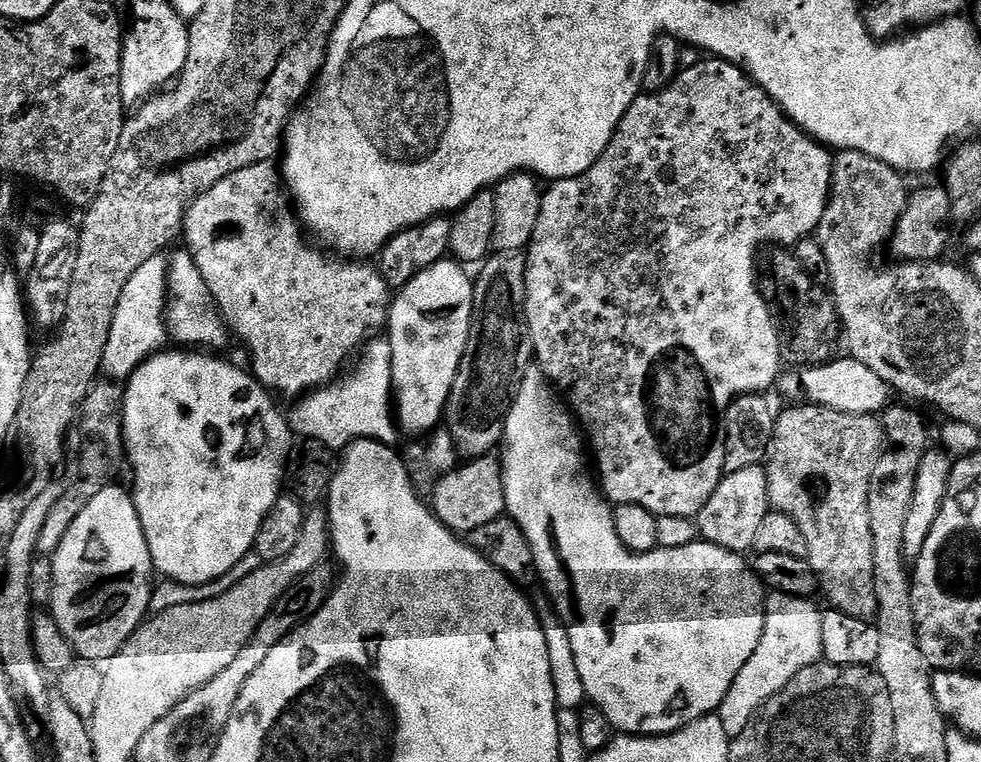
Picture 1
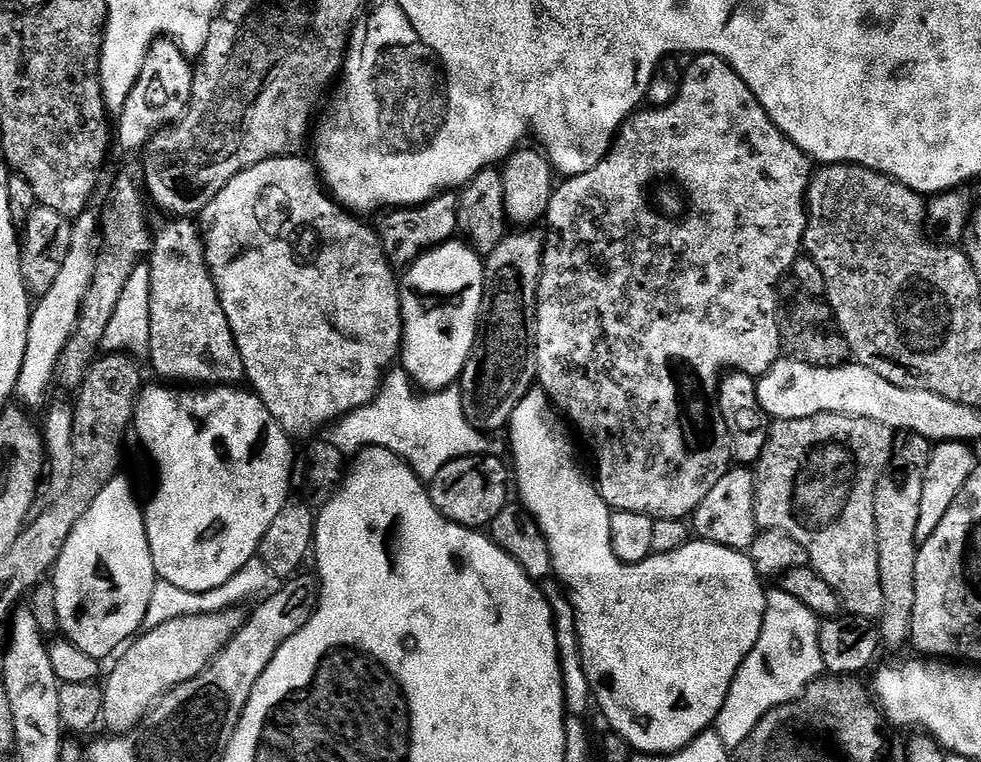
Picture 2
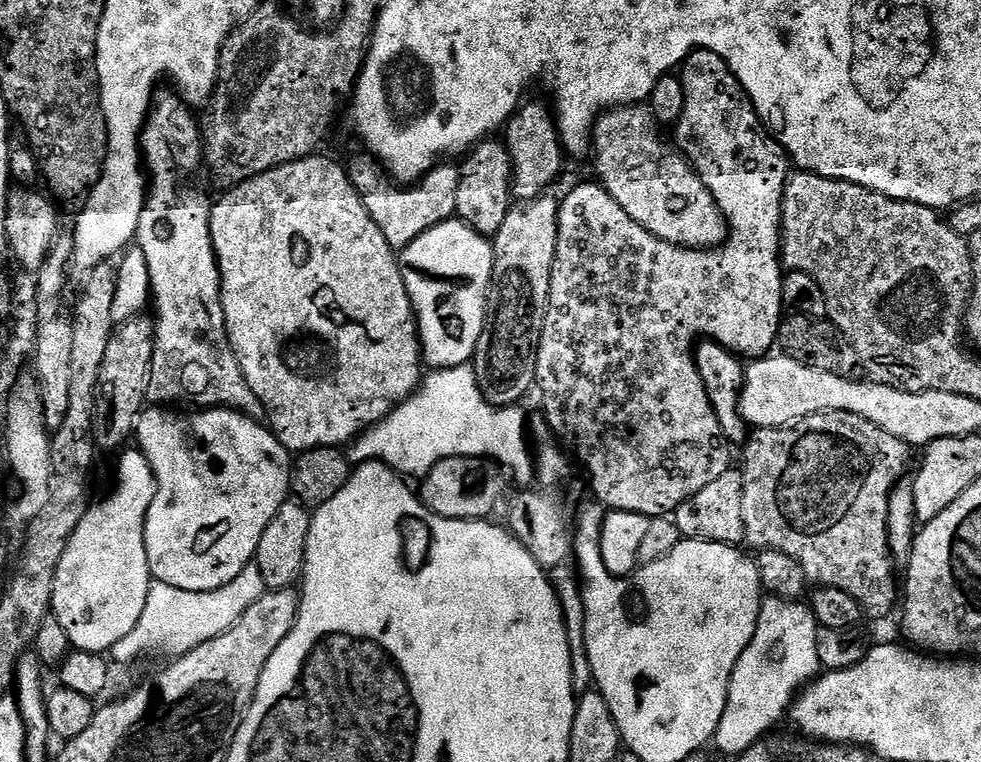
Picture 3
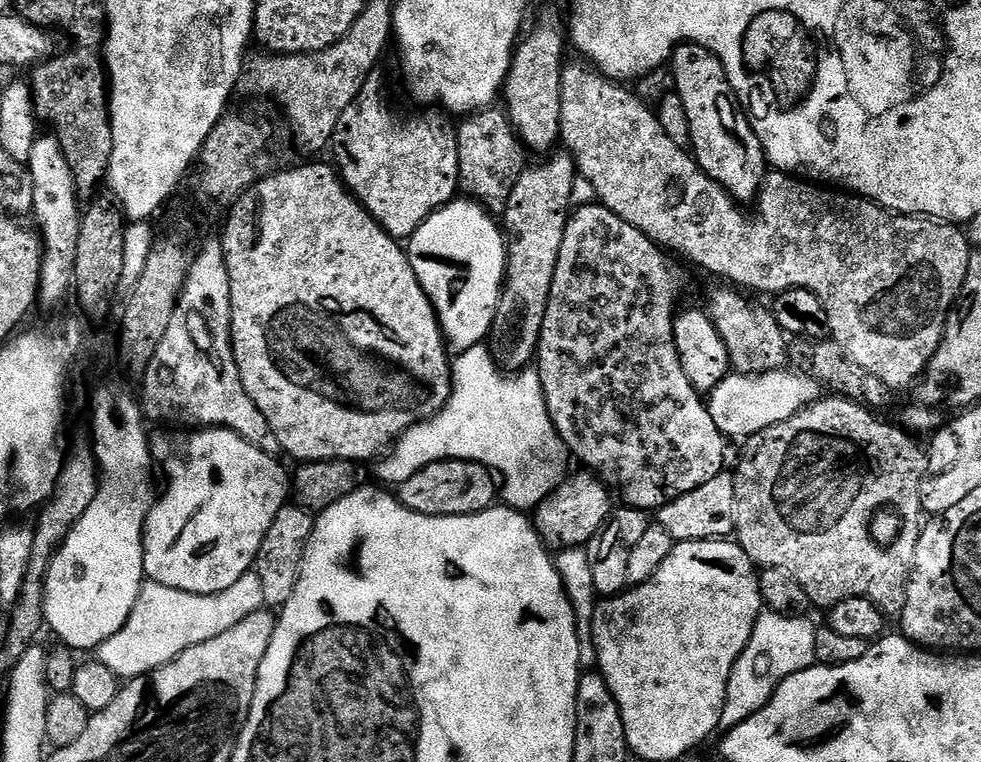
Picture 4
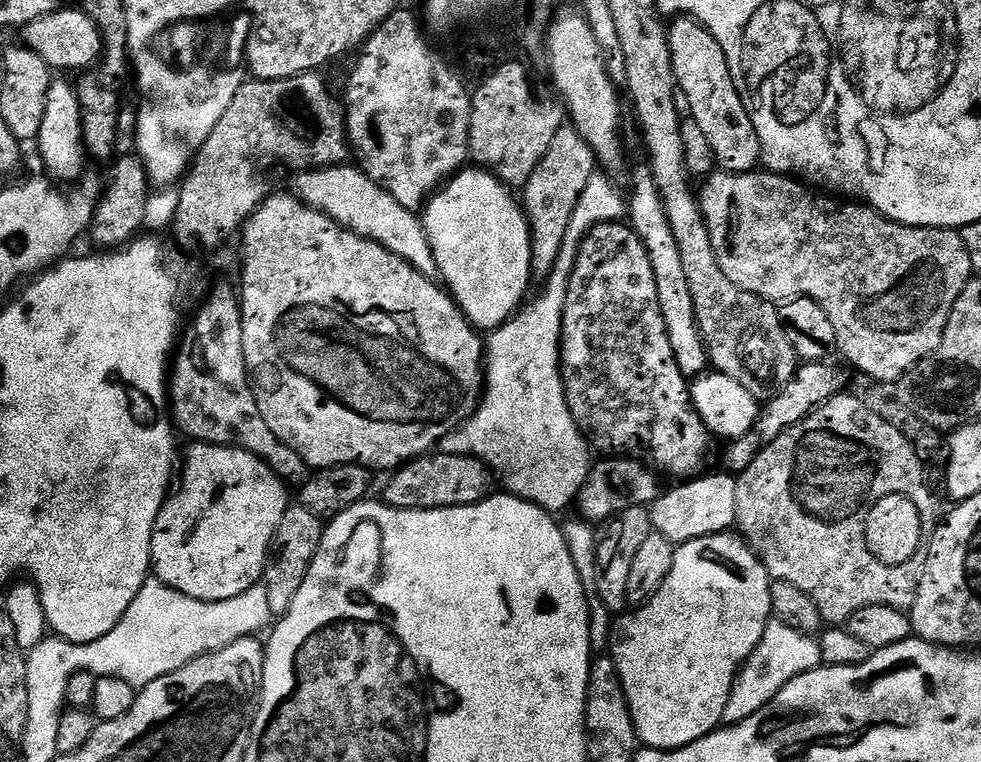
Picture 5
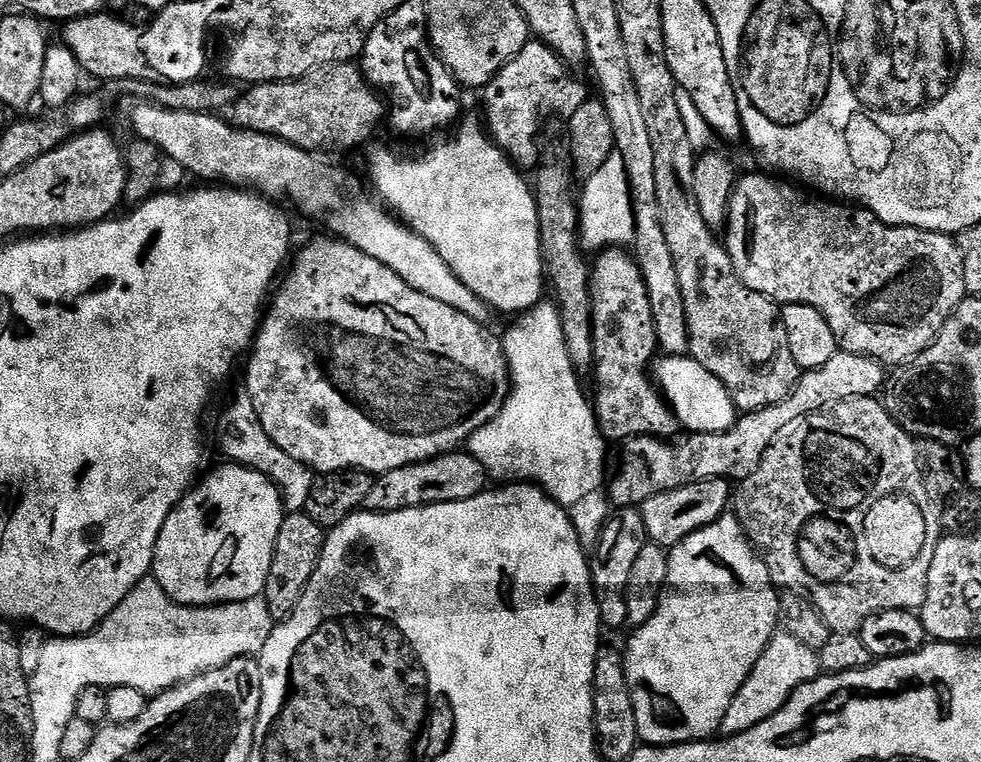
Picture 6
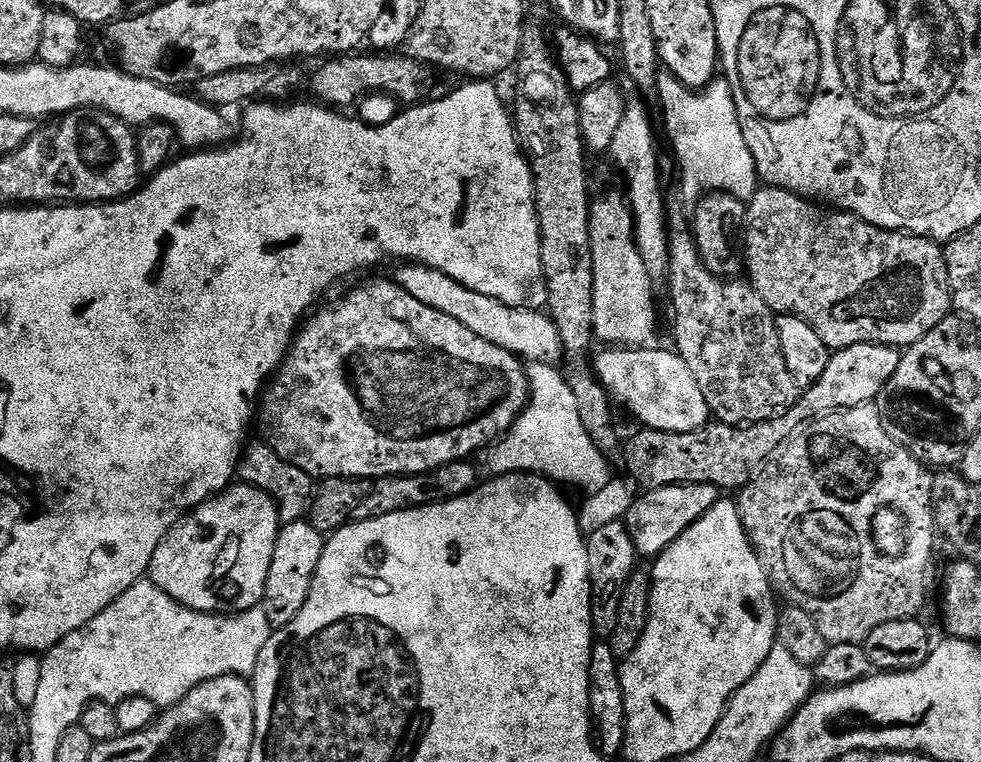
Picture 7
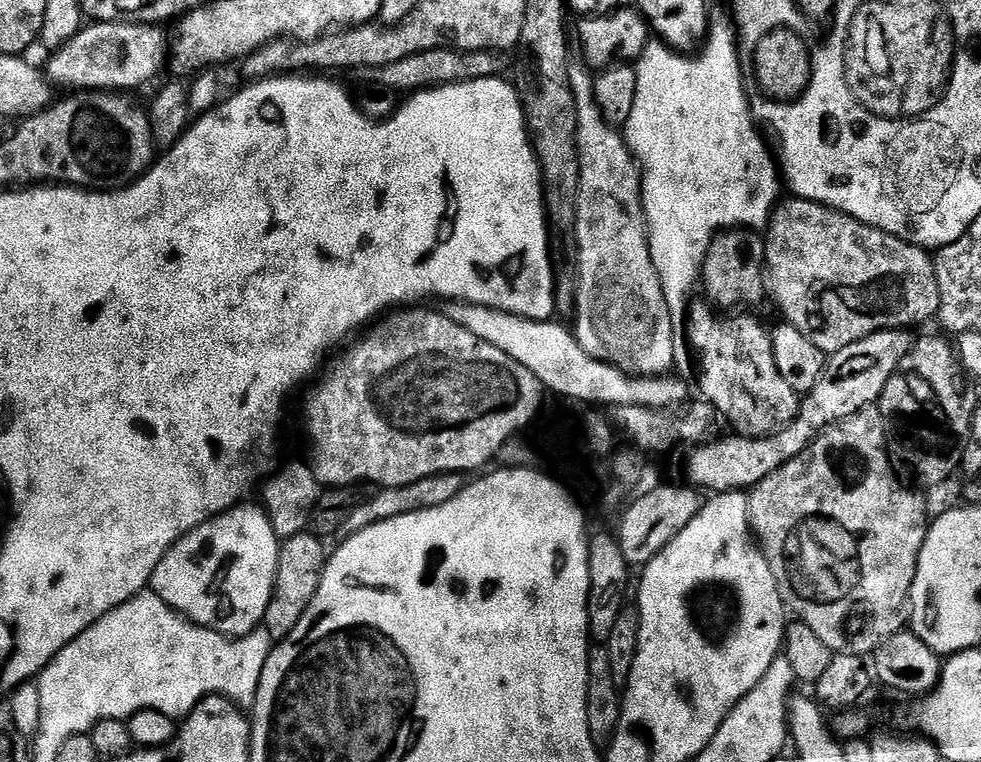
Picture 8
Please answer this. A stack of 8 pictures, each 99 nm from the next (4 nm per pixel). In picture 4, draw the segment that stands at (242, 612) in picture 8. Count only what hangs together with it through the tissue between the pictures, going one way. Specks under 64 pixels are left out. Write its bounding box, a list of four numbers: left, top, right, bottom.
[144,428,290,596]

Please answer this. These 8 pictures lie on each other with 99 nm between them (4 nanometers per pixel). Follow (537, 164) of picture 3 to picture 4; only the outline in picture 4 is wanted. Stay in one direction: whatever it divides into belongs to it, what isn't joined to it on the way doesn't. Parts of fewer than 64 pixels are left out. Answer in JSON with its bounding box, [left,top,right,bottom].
[502,8,566,153]

